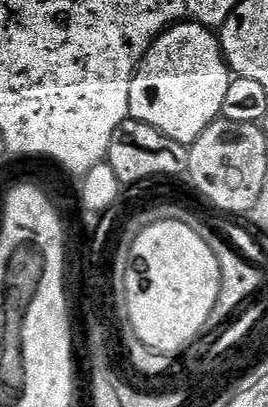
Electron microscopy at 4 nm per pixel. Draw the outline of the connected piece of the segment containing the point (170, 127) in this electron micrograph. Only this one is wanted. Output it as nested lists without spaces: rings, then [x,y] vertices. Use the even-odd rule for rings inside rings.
[[[180,21],[163,31],[139,61],[130,88],[130,117],[140,123],[148,123],[148,127],[156,127],[156,131],[168,135],[168,139],[176,139],[176,143],[189,147],[196,139],[200,139],[200,135],[213,121],[222,117],[224,98],[231,80],[230,66],[222,53],[219,34],[207,25]]]

